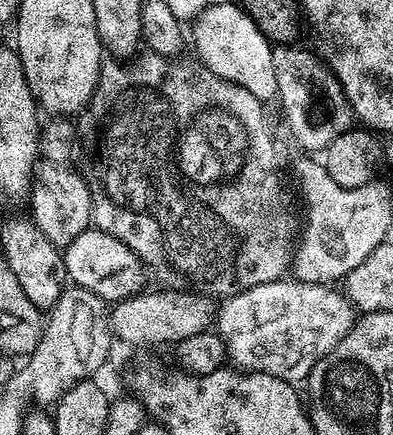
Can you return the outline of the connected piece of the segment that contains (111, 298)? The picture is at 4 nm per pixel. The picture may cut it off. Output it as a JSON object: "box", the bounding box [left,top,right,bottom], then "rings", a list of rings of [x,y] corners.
{"box":[62,227,147,303],"rings":[[[97,227],[88,228],[76,235],[65,246],[62,258],[66,264],[67,278],[82,289],[92,291],[107,303],[134,297],[147,288],[143,258],[135,254],[127,242]]]}

